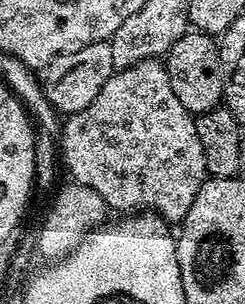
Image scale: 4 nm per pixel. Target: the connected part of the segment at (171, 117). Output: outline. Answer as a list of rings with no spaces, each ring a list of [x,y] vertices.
[[[143,59],[113,71],[106,85],[102,85],[98,97],[94,97],[86,109],[67,116],[63,123],[58,134],[58,155],[63,170],[65,167],[75,182],[90,185],[90,189],[101,195],[111,210],[113,207],[120,211],[116,213],[151,209],[169,225],[183,223],[186,213],[190,213],[190,205],[194,205],[194,197],[198,197],[198,189],[202,189],[209,173],[202,141],[198,137],[196,116],[188,112],[178,97],[174,97],[170,73],[160,59]]]

